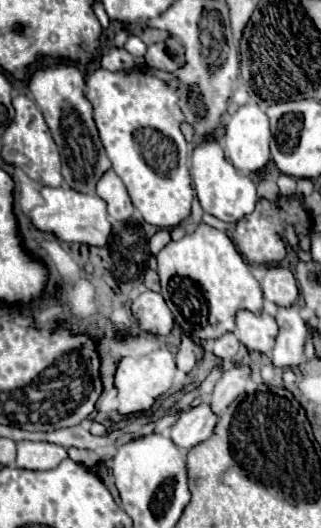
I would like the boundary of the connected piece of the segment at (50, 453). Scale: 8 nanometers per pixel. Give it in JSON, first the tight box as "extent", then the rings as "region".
{"extent":[17,441,67,469],"region":[[[19,441],[17,467],[19,469],[55,469],[67,457],[67,449],[47,441]]]}

